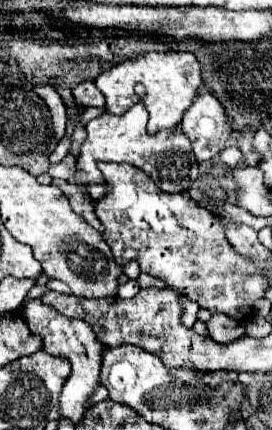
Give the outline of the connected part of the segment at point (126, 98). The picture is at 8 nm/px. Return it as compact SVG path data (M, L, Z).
M182 53L182 59L132 59L124 61L106 73L98 75L96 87L106 97L106 111L114 115L126 113L136 103L144 103L150 113L148 133L154 135L162 129L170 131L180 125L184 111L188 111L202 85L200 65L192 53Z

